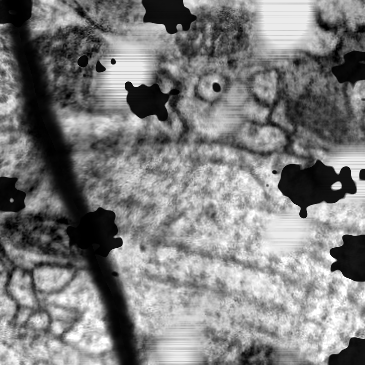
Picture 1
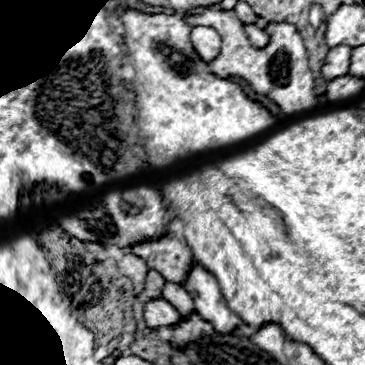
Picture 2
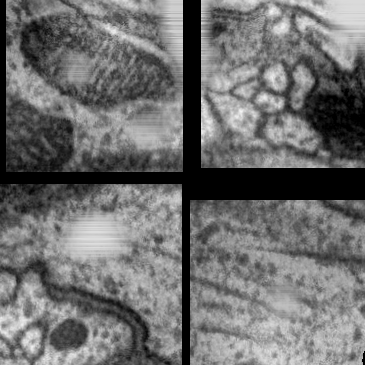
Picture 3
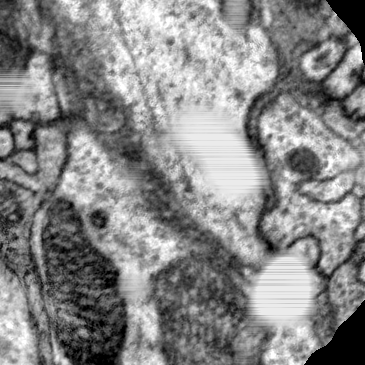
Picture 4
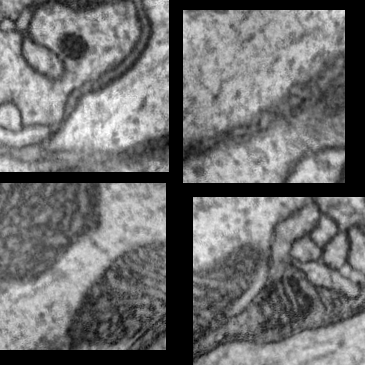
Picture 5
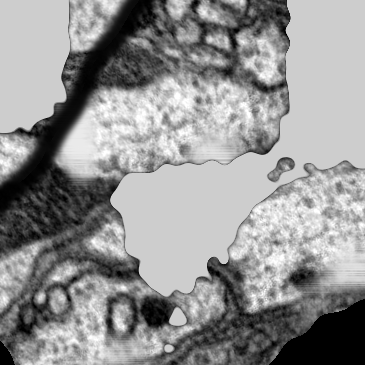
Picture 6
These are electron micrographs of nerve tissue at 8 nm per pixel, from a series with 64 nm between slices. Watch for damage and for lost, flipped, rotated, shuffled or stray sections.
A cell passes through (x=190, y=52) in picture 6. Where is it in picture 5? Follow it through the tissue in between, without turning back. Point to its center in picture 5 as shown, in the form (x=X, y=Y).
(x=300, y=223)

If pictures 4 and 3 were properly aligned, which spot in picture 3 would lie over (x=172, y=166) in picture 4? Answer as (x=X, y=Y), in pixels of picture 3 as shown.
(x=146, y=219)

